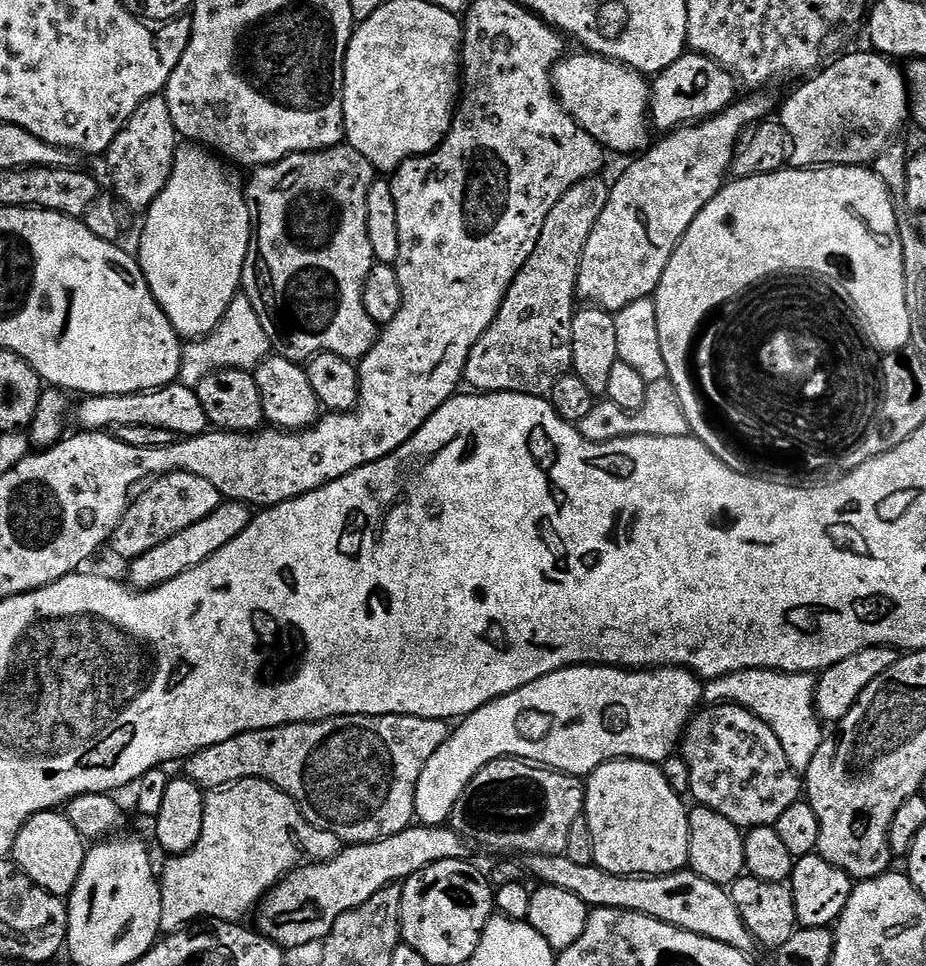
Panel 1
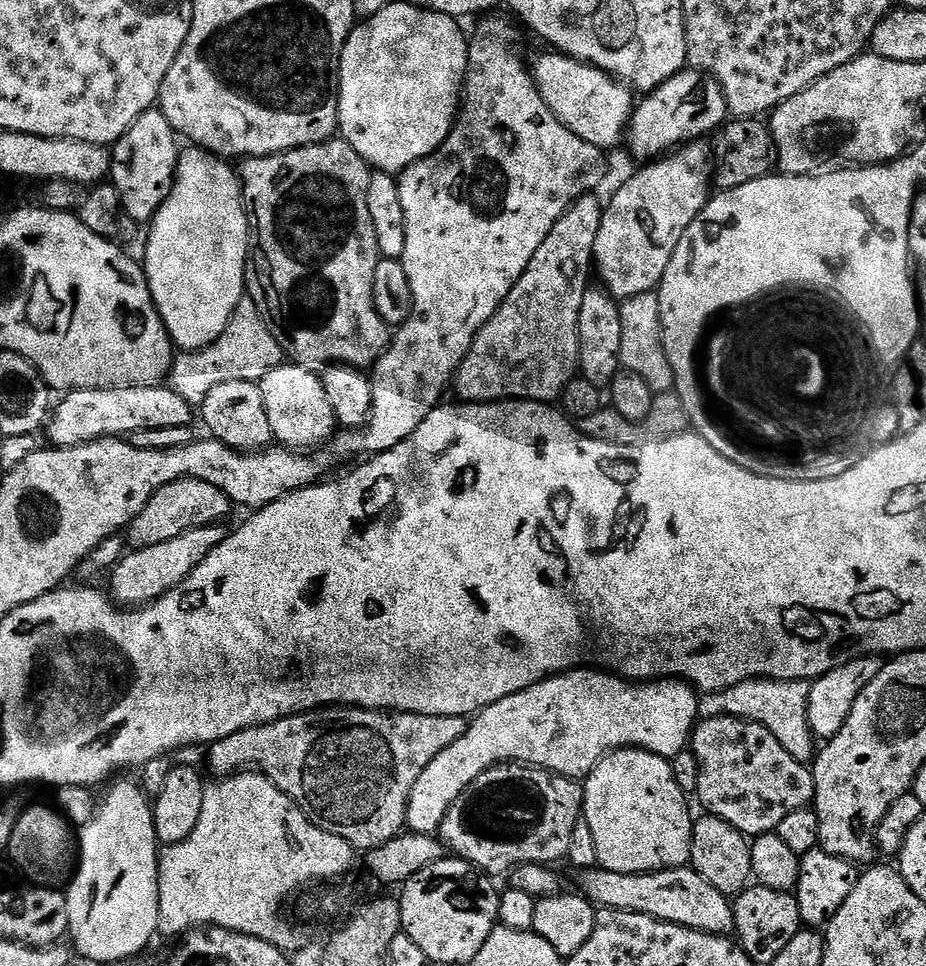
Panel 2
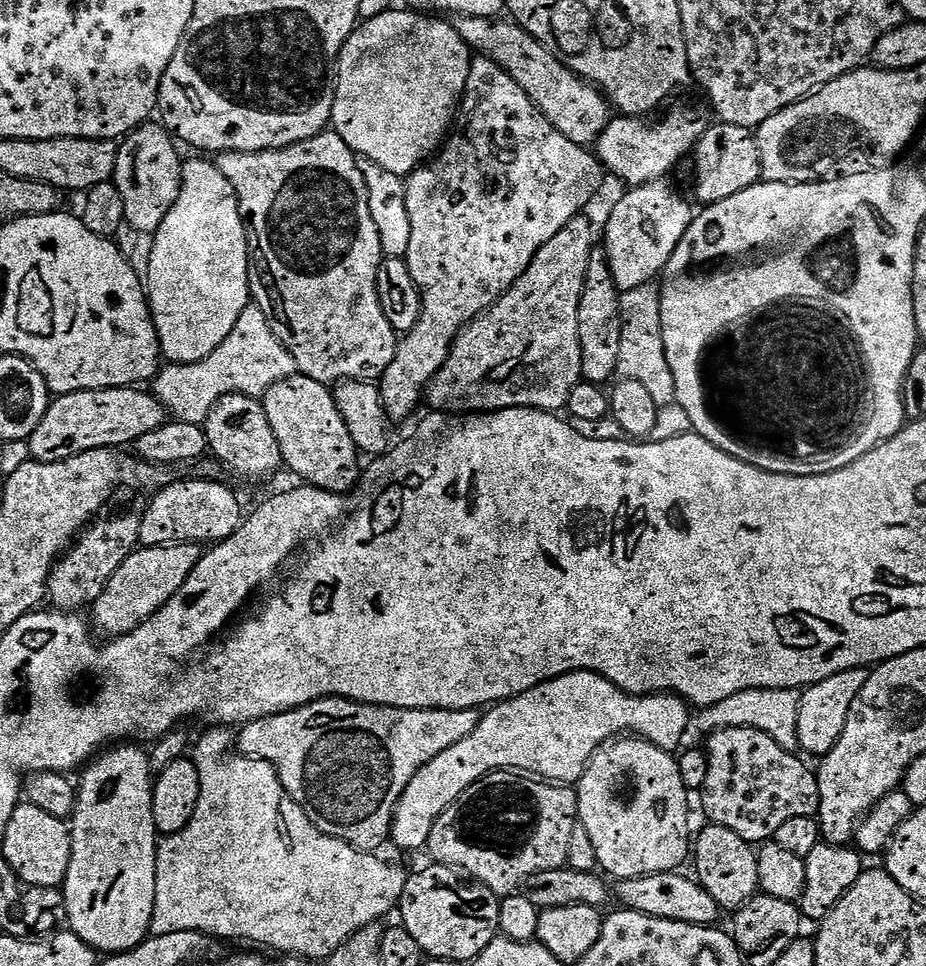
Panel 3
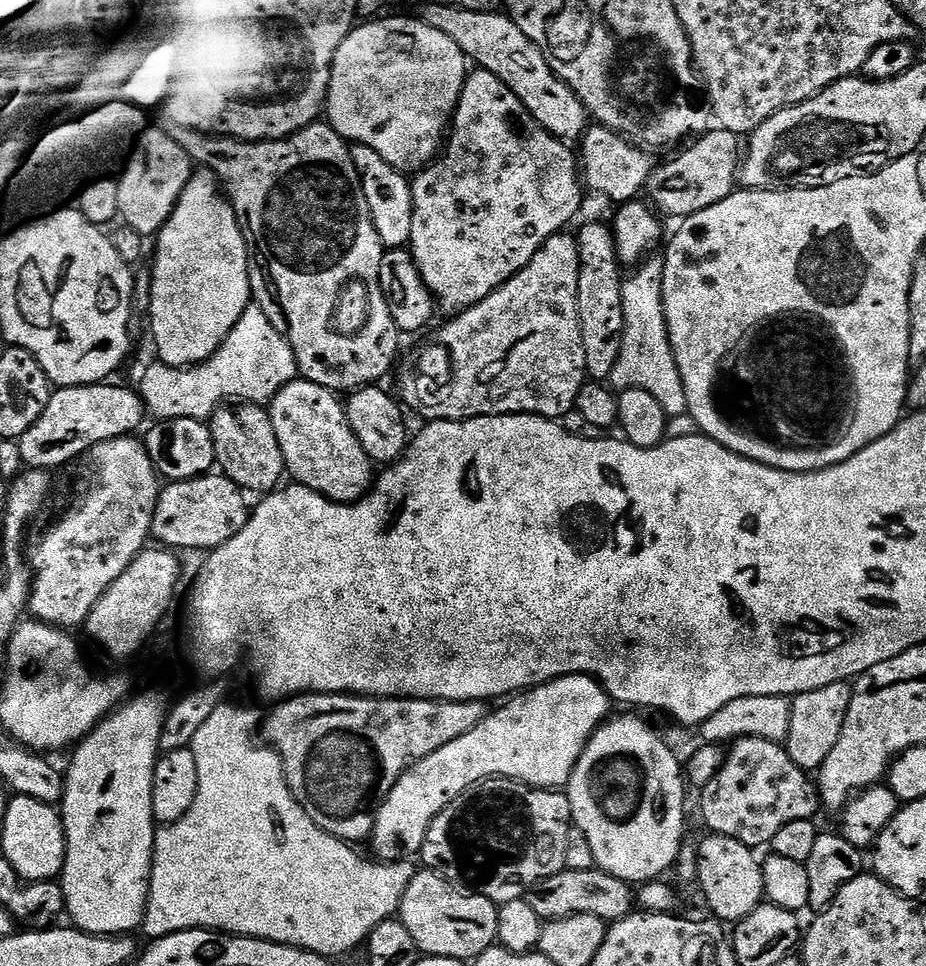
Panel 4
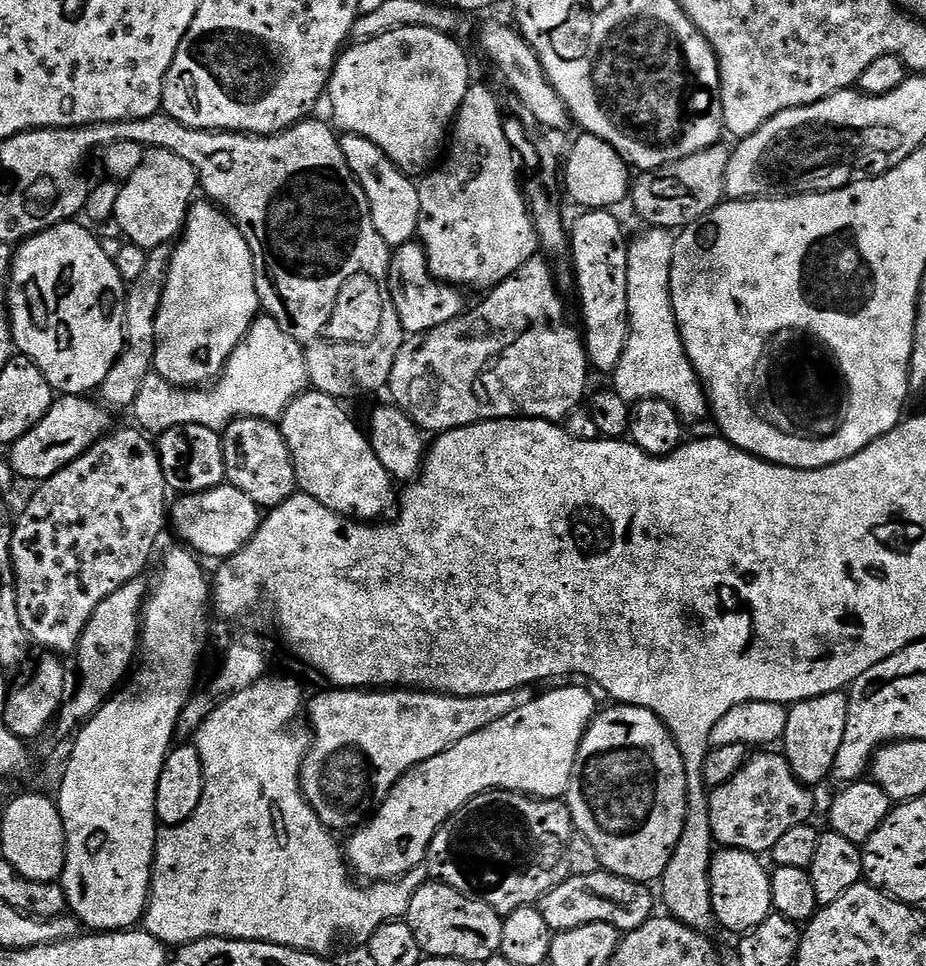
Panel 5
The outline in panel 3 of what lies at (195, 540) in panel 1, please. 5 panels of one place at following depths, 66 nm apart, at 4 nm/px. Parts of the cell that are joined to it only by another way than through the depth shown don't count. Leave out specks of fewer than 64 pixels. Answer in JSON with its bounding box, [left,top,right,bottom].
[90,544,202,638]

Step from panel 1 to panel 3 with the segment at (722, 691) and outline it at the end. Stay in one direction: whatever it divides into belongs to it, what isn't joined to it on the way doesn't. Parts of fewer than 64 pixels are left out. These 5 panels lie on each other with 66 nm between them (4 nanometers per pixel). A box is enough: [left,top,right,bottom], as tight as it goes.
[682,688,800,752]

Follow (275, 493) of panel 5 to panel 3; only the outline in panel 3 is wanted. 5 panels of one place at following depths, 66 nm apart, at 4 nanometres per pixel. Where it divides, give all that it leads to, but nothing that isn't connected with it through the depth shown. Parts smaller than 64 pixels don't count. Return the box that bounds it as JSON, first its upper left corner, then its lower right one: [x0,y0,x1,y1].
[202,392,281,476]

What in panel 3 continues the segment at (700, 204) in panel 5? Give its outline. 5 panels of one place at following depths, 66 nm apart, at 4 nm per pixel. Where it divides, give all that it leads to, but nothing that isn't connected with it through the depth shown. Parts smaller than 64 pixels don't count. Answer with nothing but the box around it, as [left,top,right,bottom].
[696,122,761,205]

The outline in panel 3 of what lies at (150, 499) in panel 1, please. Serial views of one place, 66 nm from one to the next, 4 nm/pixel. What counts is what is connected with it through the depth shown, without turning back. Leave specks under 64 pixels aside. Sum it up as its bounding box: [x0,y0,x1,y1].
[140,479,242,547]

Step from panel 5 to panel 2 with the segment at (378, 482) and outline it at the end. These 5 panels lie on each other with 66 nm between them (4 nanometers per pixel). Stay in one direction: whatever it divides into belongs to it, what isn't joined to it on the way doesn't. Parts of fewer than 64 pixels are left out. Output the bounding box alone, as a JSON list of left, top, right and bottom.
[258,362,338,450]

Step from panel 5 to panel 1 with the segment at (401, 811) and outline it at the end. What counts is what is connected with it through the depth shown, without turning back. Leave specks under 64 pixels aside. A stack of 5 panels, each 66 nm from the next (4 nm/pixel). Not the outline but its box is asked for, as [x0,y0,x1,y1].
[414,664,704,828]

